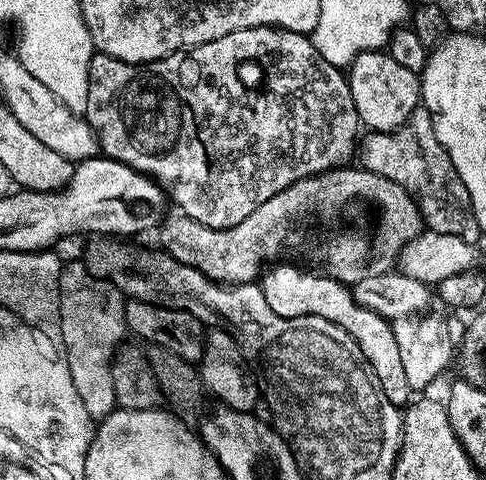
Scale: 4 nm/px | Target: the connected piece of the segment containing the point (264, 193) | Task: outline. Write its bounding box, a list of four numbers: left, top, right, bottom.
[84,25,360,229]

